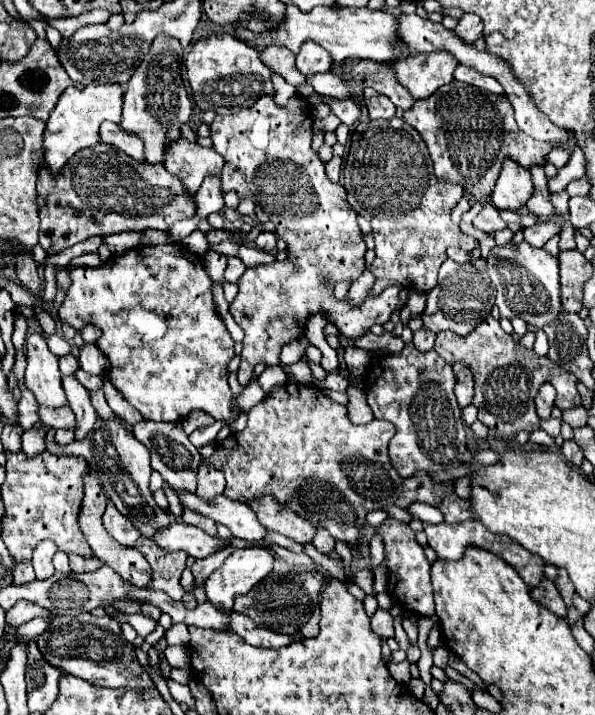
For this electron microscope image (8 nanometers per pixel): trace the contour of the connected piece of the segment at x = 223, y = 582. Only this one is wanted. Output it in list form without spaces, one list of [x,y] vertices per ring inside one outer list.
[[[245,547],[245,549],[233,551],[227,557],[227,561],[207,577],[207,581],[205,581],[207,599],[217,609],[231,609],[233,597],[249,593],[253,585],[257,585],[261,579],[265,579],[273,571],[273,563],[275,563],[275,555],[273,555],[271,547]]]

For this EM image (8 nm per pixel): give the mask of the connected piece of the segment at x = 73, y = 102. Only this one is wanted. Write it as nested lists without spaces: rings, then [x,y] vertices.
[[[87,85],[85,89],[69,87],[61,93],[51,117],[47,121],[43,133],[43,165],[57,175],[63,165],[81,149],[93,147],[99,143],[99,125],[107,119],[119,121],[121,119],[121,101],[123,89],[121,85]]]

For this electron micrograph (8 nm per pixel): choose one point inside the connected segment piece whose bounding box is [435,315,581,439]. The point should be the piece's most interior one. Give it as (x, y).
(507, 376)

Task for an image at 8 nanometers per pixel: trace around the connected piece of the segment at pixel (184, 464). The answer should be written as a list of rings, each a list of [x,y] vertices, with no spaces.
[[[141,421],[141,423],[133,425],[133,433],[141,443],[147,445],[147,449],[151,453],[151,467],[161,473],[161,477],[167,481],[167,485],[171,489],[185,489],[185,491],[197,489],[197,467],[199,467],[201,455],[199,455],[197,447],[189,441],[189,435],[183,431],[181,423]]]

